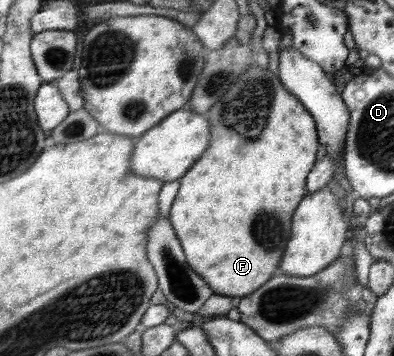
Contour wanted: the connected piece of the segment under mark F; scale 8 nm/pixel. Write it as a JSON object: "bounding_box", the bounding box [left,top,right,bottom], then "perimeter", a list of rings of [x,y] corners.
{"bounding_box":[171,64,318,300],"perimeter":[[[252,64],[243,75],[232,84],[232,88],[224,95],[220,102],[212,106],[205,115],[210,123],[210,144],[206,151],[194,162],[194,165],[179,179],[180,188],[175,197],[171,209],[171,220],[176,228],[176,237],[182,243],[183,252],[188,265],[197,275],[204,278],[209,289],[218,295],[228,295],[239,300],[242,296],[248,296],[256,292],[262,285],[267,284],[270,279],[277,274],[280,260],[283,259],[284,252],[287,251],[287,243],[291,239],[291,223],[295,215],[298,203],[304,197],[304,185],[306,185],[306,175],[311,173],[312,163],[316,159],[318,151],[318,139],[316,137],[315,118],[306,106],[284,87],[280,81],[278,71],[272,73],[266,68],[260,68]]]}

